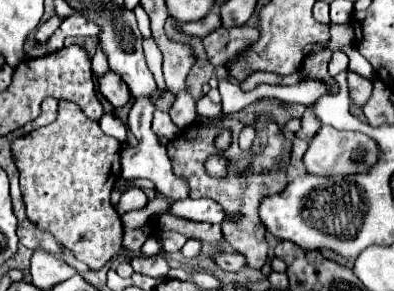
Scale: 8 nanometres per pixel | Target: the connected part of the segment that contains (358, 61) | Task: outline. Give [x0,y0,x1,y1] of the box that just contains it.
[341,45,374,79]

